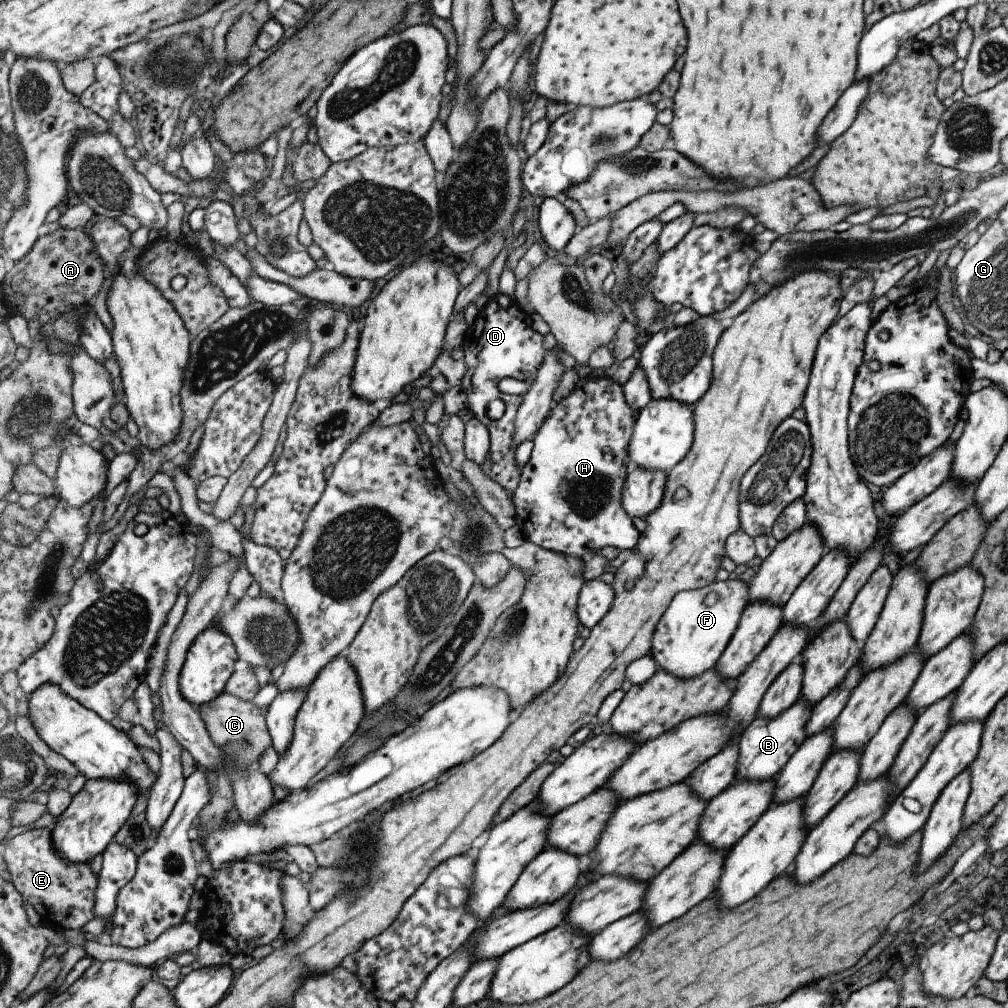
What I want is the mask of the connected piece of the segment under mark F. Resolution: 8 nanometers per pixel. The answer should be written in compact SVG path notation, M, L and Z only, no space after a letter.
M738 579L714 580L704 587L678 592L654 626L650 654L657 668L690 679L715 666L747 603L748 586Z

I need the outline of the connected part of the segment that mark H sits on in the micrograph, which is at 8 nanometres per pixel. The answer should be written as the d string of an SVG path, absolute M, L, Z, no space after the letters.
M605 375L578 379L567 396L561 398L561 400L556 402L555 406L552 406L551 409L548 410L548 414L541 423L541 426L539 426L536 433L531 438L533 446L532 451L530 452L530 459L521 469L517 486L514 488L512 494L515 511L515 525L522 530L525 540L532 542L545 550L579 557L583 562L589 559L591 554L605 547L615 547L620 550L627 550L628 548L636 546L639 542L640 533L633 527L630 516L622 509L622 504L620 502L624 478L631 466L627 447L637 415L638 410L629 408L629 405L625 402L622 385L615 381L611 382L611 379L609 380L609 377Z

